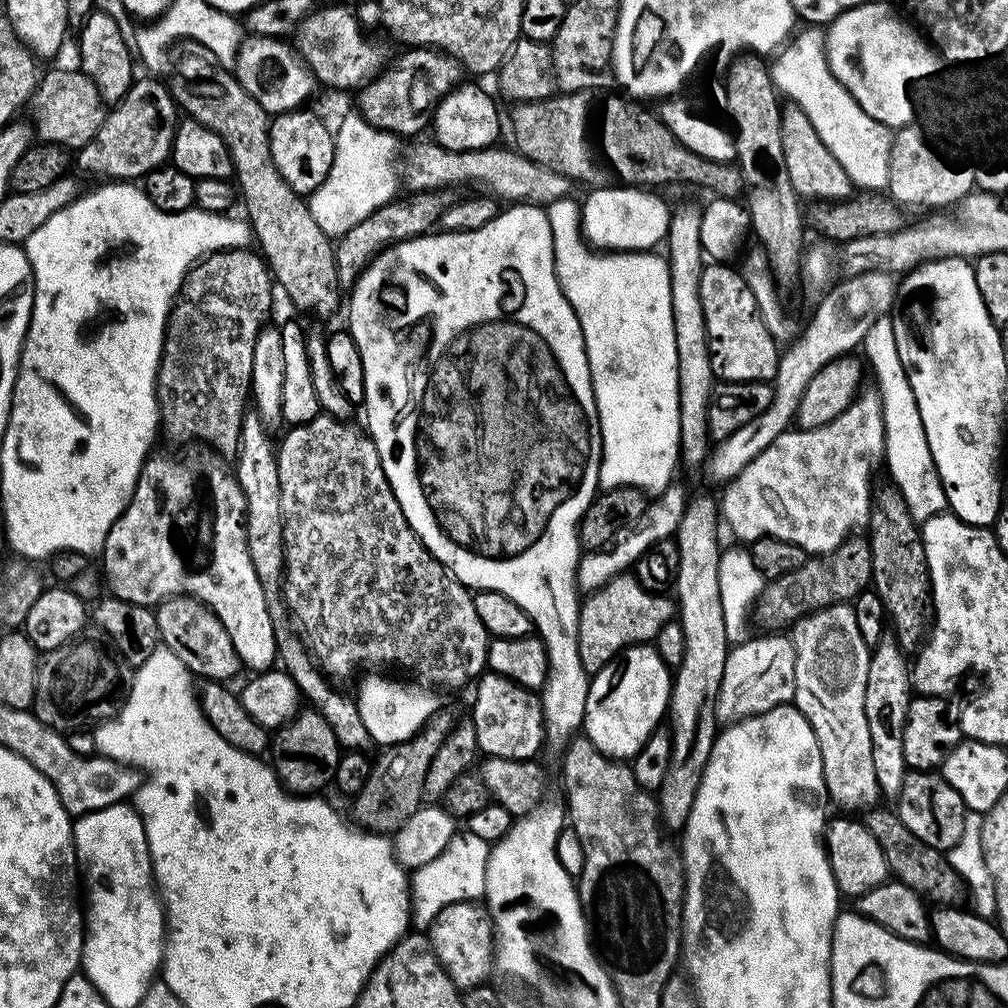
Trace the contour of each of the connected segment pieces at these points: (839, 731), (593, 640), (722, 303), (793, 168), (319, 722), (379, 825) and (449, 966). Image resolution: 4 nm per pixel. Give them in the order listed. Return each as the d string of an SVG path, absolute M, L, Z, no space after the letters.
M851 603L824 608L824 652L812 652L812 620L814 612L801 616L790 628L796 655L794 707L810 722L818 738L829 801L835 807L867 810L882 796L878 774L874 774L874 750L864 705L870 646L858 634Z
M620 590L610 600L602 598L596 591L587 593L580 605L578 618L578 658L582 658L582 666L598 664L598 670L602 670L602 666L609 664L625 648L655 641L658 630L667 623L664 612L648 602L648 598L636 596L630 590Z
M728 262L705 263L700 279L702 310L706 314L706 334L712 355L712 371L721 381L775 381L778 341L768 332L764 317L750 286Z
M795 102L785 103L780 121L782 158L786 162L786 174L790 174L790 186L797 196L808 202L839 202L849 199L854 192L852 179L846 174L842 162L830 154L826 142L818 138L818 130L814 130L814 122L806 118L803 108Z
M311 706L297 712L295 718L270 736L270 763L276 777L287 791L298 796L323 793L323 788L335 781L341 751L334 730L330 730L330 722Z
M441 710L435 712L425 722L423 728L408 740L387 745L381 751L384 753L372 760L372 769L366 778L366 786L362 786L360 793L351 801L353 816L351 819L369 832L395 834L406 822L406 818L410 818L410 814L414 814L422 807L422 801L425 799L426 772L430 770L430 764L438 754L438 746L446 742L446 738L457 723L458 716Z
M463 900L443 908L426 929L428 941L440 959L440 964L447 970L448 976L461 990L479 988L489 983L488 975L494 972L496 942L492 917L483 903Z

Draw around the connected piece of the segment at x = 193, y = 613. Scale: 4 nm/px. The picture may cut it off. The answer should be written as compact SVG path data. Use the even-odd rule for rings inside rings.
M170 596L157 604L160 605L155 605L154 611L161 645L178 654L193 677L208 682L228 682L236 671L241 671L238 650L234 650L234 642L230 642L226 626L222 626L219 618L203 602L192 596Z

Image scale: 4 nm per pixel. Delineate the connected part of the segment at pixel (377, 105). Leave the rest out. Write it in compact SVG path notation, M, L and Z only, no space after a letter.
M413 47L406 50L392 65L385 67L359 89L360 108L377 128L392 133L397 138L416 136L424 127L433 123L436 107L443 96L461 83L460 63L445 52L430 48Z

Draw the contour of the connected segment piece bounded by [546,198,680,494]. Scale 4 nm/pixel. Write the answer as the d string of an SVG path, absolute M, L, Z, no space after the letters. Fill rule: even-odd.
M572 198L556 200L547 205L550 234L552 235L552 250L556 263L556 277L564 297L570 302L578 322L582 326L582 338L588 355L592 389L596 399L596 409L600 419L600 437L602 438L603 454L600 455L601 489L610 488L639 488L645 494L661 494L673 483L672 475L676 472L676 464L680 460L680 407L678 406L678 346L674 342L674 310L670 298L670 270L667 259L663 255L655 256L655 251L618 252L615 250L593 250L582 235L582 208Z

